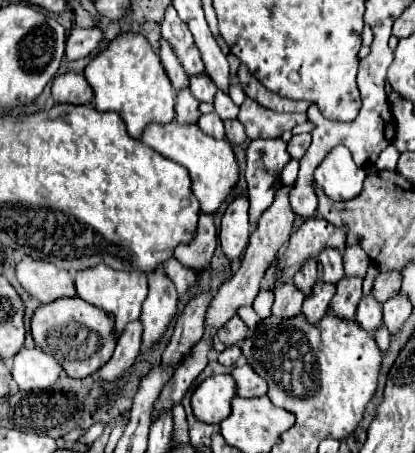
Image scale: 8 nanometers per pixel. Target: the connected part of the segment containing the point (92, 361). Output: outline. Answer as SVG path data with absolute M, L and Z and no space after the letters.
M78 296L40 306L32 316L32 336L36 346L52 354L70 378L86 378L96 374L112 358L116 348L114 316Z

